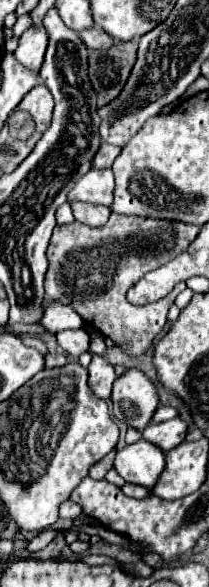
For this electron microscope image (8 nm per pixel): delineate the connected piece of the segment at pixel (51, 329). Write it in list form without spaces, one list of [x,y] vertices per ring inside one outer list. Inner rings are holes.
[[[52,301],[48,305],[48,309],[44,311],[44,315],[42,315],[42,319],[38,323],[48,333],[58,333],[58,331],[70,329],[70,327],[78,327],[80,329],[84,325],[82,319],[80,319],[80,315],[74,309],[70,309],[68,305],[62,305],[58,301]]]

